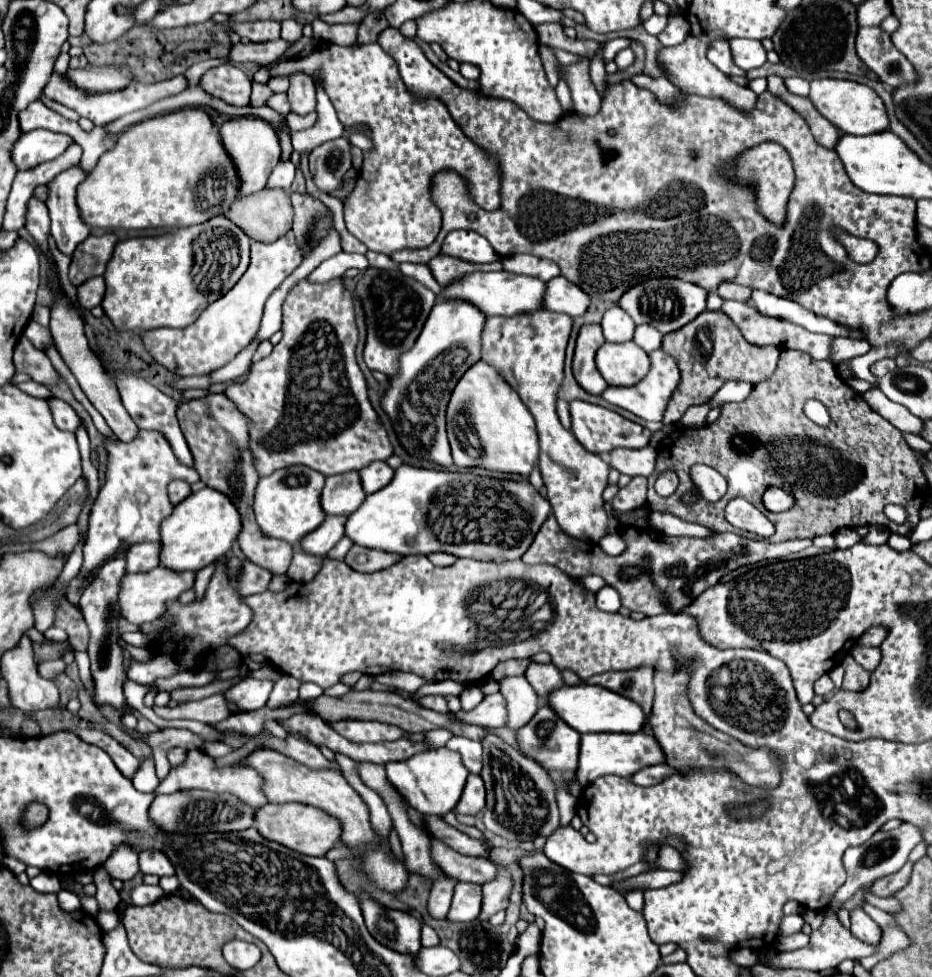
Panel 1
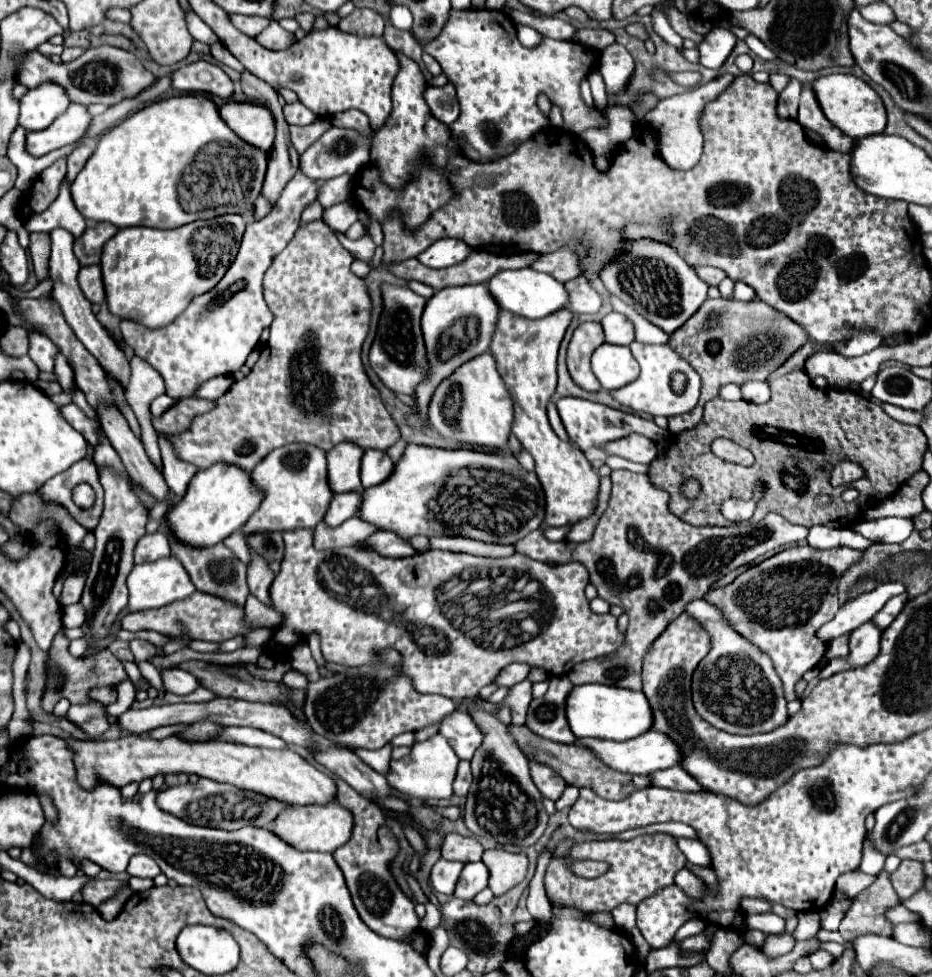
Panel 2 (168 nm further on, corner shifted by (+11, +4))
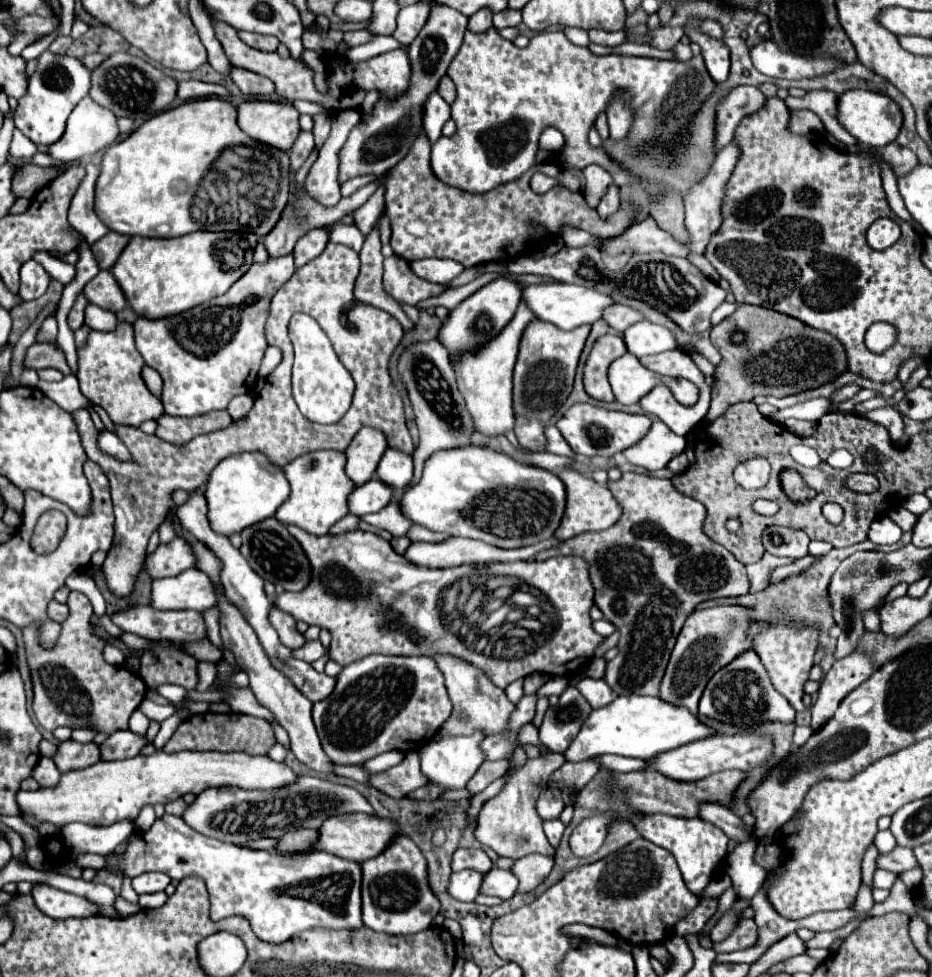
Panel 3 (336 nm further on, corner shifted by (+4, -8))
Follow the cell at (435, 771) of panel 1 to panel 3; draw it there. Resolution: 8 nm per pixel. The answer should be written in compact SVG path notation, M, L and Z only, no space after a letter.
M476 732L472 736L450 736L440 742L428 742L424 748L420 748L422 774L428 778L428 784L436 784L444 790L462 790L476 768L484 762L484 756L478 748L482 738L482 732Z

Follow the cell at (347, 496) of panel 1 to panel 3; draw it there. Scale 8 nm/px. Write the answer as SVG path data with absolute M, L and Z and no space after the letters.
M362 428L352 444L346 450L346 476L354 482L354 486L362 486L374 478L376 466L386 452L386 440L382 432L374 428Z

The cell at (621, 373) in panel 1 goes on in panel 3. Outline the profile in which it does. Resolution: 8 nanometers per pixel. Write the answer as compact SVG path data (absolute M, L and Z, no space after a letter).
M624 354L610 364L608 380L620 404L636 404L644 394L662 382L662 376L644 368L636 356Z

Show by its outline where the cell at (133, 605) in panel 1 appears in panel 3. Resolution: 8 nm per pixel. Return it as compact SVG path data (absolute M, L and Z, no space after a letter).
M184 570L172 578L152 580L150 606L156 610L198 610L204 612L216 604L216 590L210 578L196 570Z

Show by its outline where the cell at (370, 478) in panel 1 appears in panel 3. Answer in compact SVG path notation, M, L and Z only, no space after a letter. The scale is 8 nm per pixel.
M388 448L376 468L376 476L394 490L406 488L412 480L412 456Z

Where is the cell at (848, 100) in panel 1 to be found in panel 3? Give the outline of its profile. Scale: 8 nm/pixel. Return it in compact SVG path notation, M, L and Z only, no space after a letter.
M846 90L838 96L838 122L858 140L858 144L882 148L896 140L902 128L902 112L886 94L870 90Z

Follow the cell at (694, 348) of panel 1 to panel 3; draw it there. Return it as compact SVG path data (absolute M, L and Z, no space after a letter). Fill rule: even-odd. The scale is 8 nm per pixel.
M740 304L738 310L712 326L712 344L722 354L722 362L714 370L714 398L710 412L702 424L716 420L730 404L742 400L754 400L760 394L790 396L808 388L816 388L846 370L844 348L834 336L816 332L790 316L772 312L762 306ZM834 348L836 348L836 370L834 370Z

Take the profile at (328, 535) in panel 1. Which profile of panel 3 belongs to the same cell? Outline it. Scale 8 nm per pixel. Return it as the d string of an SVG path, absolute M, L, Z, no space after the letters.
M372 478L368 484L354 488L354 492L348 498L348 512L362 518L366 514L382 510L390 500L394 492L386 484L380 484L380 480Z

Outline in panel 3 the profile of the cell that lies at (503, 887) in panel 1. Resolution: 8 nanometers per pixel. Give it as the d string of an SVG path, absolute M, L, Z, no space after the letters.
M532 854L516 860L512 866L512 874L516 874L518 878L518 894L532 892L548 876L552 866L554 860L540 854Z

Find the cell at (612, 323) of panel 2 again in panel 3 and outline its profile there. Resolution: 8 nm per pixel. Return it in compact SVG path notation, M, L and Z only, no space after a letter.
M646 320L636 322L624 330L624 344L626 350L638 358L676 348L676 340L666 328Z

